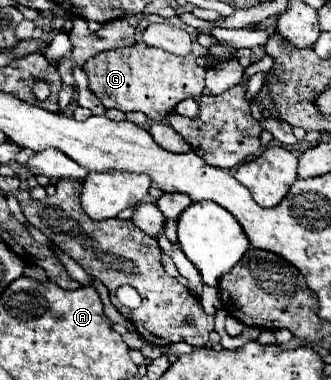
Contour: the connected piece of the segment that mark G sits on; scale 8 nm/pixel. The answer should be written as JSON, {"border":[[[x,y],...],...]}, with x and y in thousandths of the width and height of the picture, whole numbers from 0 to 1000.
{"border":[[[444,45],[414,66],[414,113],[378,129],[341,129],[341,134],[311,134],[275,155],[263,155],[257,166],[257,192],[269,203],[263,229],[305,261],[305,271],[329,287],[347,282],[372,297],[384,292],[426,292],[444,303],[444,313],[456,318],[492,318],[511,297],[523,297],[529,276],[541,266],[553,266],[559,255],[601,255],[619,234],[619,182],[601,176],[589,166],[595,150],[619,150],[625,129],[607,124],[595,113],[595,76],[565,71],[547,61],[541,45],[517,45],[517,50],[492,50],[480,45],[480,61],[517,61],[535,71],[559,71],[559,82],[571,82],[577,108],[583,108],[583,129],[565,150],[535,150],[523,139],[505,139],[492,129],[474,124],[450,124],[438,118],[438,108],[426,103],[426,87],[438,71],[450,71]]]}

